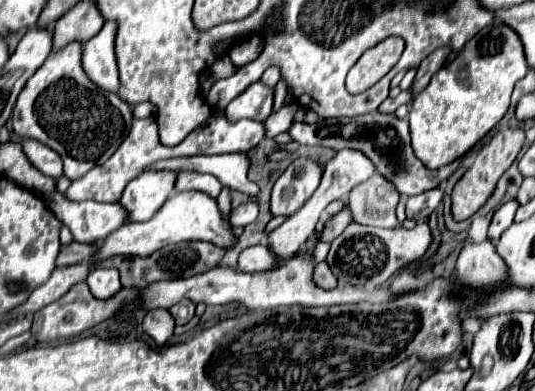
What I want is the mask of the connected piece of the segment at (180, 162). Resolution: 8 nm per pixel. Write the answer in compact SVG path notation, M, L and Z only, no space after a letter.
M229 153L229 155L199 155L199 157L177 157L157 161L157 165L149 165L147 171L197 171L215 175L223 187L245 193L251 199L259 197L259 187L247 179L249 157L247 153Z

